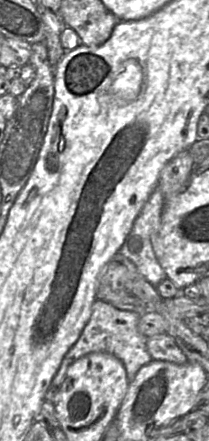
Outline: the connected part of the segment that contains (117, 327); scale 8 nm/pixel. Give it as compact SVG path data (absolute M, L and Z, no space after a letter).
M97 298L89 321L78 340L63 357L51 385L60 387L65 380L69 366L79 358L94 352L105 352L117 357L125 366L129 382L133 381L138 371L153 360L147 349L147 337L139 331L140 316L137 312L118 309Z

